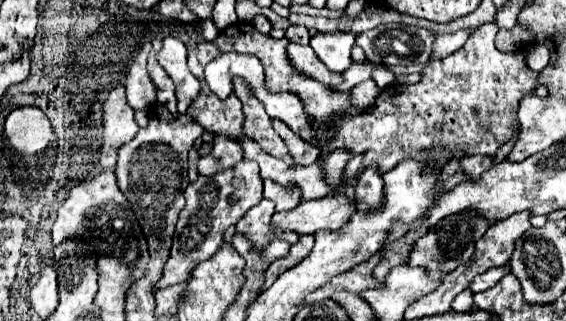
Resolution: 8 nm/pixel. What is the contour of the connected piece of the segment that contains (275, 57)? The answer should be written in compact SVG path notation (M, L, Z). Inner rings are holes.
M246 22L228 26L212 42L196 44L188 52L188 66L198 80L204 80L204 66L214 60L218 52L236 50L256 56L264 66L264 84L270 92L294 92L302 100L318 142L314 146L320 148L322 156L334 150L348 150L352 156L362 154L362 170L376 164L378 172L384 174L404 156L422 156L432 144L456 152L460 150L468 156L492 156L502 144L516 136L514 128L520 124L516 116L518 104L524 96L534 94L534 88L539 85L539 73L528 68L522 52L500 52L494 44L496 32L496 24L480 26L452 56L428 62L418 84L392 84L378 94L372 106L354 108L354 114L348 92L330 90L328 84L320 84L292 66L286 52L286 38L274 40Z

